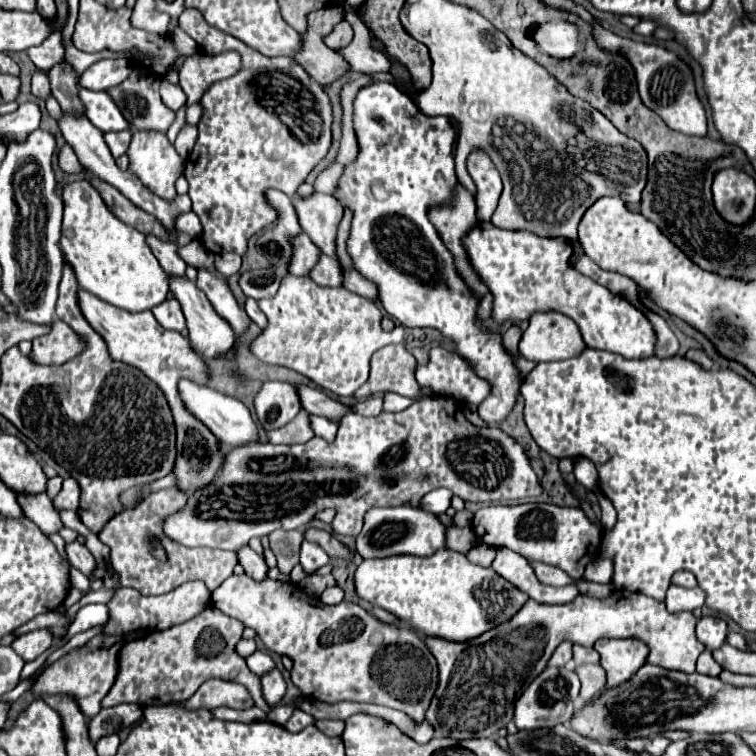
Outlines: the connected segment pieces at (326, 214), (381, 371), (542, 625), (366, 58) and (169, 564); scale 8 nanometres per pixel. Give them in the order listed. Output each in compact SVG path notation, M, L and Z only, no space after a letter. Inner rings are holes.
M313 192L311 196L305 196L305 198L293 196L293 206L295 206L295 212L297 212L303 232L309 234L313 244L323 254L335 258L335 232L337 232L339 220L343 218L343 206L339 206L339 202L335 202L335 198L331 194L319 194L319 192Z
M389 344L373 354L369 380L361 388L385 388L407 398L417 398L419 384L415 382L416 365L415 358L405 350L405 344Z
M613 590L609 598L579 594L569 604L539 604L529 600L511 622L497 626L475 642L439 642L425 638L439 664L439 686L425 712L435 736L467 740L491 738L513 720L513 708L523 690L547 666L555 648L569 640L593 646L597 638L639 638L651 646L649 662L665 670L695 672L695 662L705 646L695 638L697 618L693 612L667 612L665 602L629 590Z
M347 12L347 18L353 22L355 38L351 40L351 44L337 50L343 56L343 60L351 66L351 70L361 74L389 72L389 60L383 52L371 46L371 32L367 30L367 26L363 26L363 22L359 24L355 12Z
M175 486L151 492L145 502L133 510L125 510L111 518L105 528L99 532L99 540L109 546L109 564L111 570L119 576L119 586L129 586L139 592L171 592L183 582L203 580L213 592L225 578L233 574L237 558L233 552L223 552L215 548L185 548L177 542L171 542L161 532L161 522L167 514L181 510L187 502L187 494ZM151 540L157 540L167 554L167 560L157 560L151 554Z

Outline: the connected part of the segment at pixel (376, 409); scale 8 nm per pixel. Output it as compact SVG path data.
M373 396L373 398L367 398L367 400L359 400L353 406L353 412L363 414L363 416L377 416L381 410L383 410L383 398L381 396Z

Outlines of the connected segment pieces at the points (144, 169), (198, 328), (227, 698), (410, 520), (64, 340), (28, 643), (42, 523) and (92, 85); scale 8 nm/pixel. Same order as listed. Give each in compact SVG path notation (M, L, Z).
M133 132L133 140L127 150L127 156L129 156L129 170L135 172L151 192L155 192L157 196L167 198L167 200L177 196L175 180L179 176L183 176L185 160L175 152L173 144L167 140L165 134L161 134L161 132Z
M169 276L169 290L183 308L193 350L201 352L207 358L217 358L217 356L225 354L233 346L233 330L231 330L231 326L227 326L227 322L223 322L223 318L219 318L219 314L215 314L215 308L207 302L205 294L195 286L195 282L191 282L189 278L183 278L183 276Z
M207 680L201 688L183 704L187 708L235 708L247 710L253 706L253 698L243 684L227 682L227 680Z
M397 506L397 508L371 508L365 514L363 530L355 536L355 552L367 558L387 558L397 554L411 556L431 556L443 548L445 526L437 520L435 514L421 508Z
M61 320L54 321L50 333L35 338L31 344L31 362L35 364L63 364L83 350L83 342Z
M35 630L31 634L25 634L25 636L15 638L11 646L15 646L17 654L21 654L21 658L25 662L33 662L47 648L51 648L51 644L53 644L53 636L47 630Z
M17 494L17 502L25 514L25 518L33 520L43 534L53 534L63 528L59 512L53 508L49 496L43 494Z
M99 60L81 74L79 84L87 90L109 90L113 86L119 86L131 74L131 70L131 62Z

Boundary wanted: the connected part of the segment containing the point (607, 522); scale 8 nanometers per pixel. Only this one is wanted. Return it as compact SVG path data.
M597 492L597 496L599 496L601 510L603 510L601 524L603 524L603 528L605 528L605 530L611 530L611 528L615 526L615 522L617 522L617 512L615 512L615 508L613 508L613 504L611 504L611 500L609 500L607 496L603 496L601 492Z

